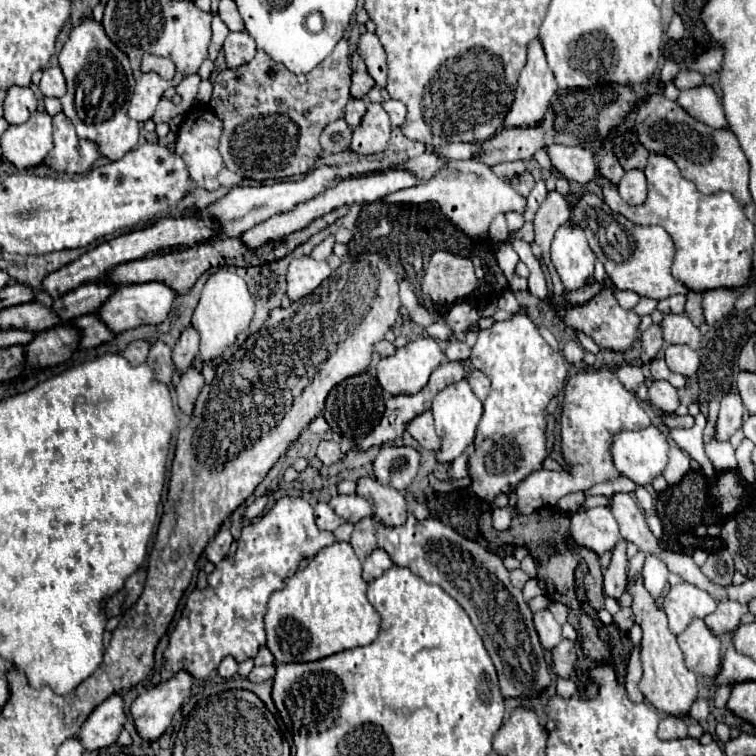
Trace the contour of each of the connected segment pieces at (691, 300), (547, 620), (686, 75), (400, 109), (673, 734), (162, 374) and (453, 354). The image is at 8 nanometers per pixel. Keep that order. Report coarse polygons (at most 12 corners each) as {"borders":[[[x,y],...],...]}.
{"borders":[[[688,293],[686,315],[696,323],[704,323],[704,293]],[[548,609],[534,613],[540,643],[546,649],[562,641],[562,627]],[[682,69],[674,85],[692,89],[704,83],[704,77],[692,69]],[[394,99],[382,101],[392,127],[400,127],[406,105]],[[662,717],[658,737],[664,741],[684,739],[686,721]],[[156,341],[146,363],[158,381],[170,383],[174,375],[172,349]],[[448,339],[444,353],[450,361],[466,361],[470,347]]]}

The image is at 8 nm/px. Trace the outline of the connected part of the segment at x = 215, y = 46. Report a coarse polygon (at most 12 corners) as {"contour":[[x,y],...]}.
{"contour":[[218,15],[212,18],[208,58],[214,61],[229,29]]}

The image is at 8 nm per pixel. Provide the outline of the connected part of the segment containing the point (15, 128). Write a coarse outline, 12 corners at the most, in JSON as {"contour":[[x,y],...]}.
{"contour":[[40,111],[2,137],[18,169],[40,165],[52,147],[52,117]]}

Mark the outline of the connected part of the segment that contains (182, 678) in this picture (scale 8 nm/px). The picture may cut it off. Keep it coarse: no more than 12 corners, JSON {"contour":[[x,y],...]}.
{"contour":[[182,669],[138,695],[130,711],[144,739],[166,731],[194,677]]}

